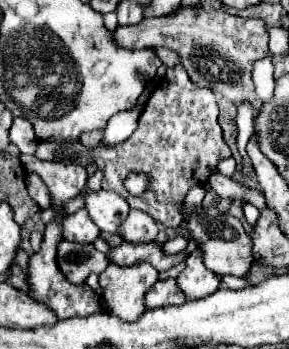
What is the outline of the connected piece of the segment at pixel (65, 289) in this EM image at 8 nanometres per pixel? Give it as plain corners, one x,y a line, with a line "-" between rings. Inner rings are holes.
59,216
55,222
51,222
45,228
45,238
41,244
41,250
37,254
33,254
29,258
29,296
33,296
33,300
49,306
59,320
67,320
73,316
89,316
93,312
101,312
105,310
101,304
101,296
91,290
87,284
69,284
69,280
65,280
65,276
57,270
57,262
55,262
55,254
57,254
57,244
61,240
61,218

